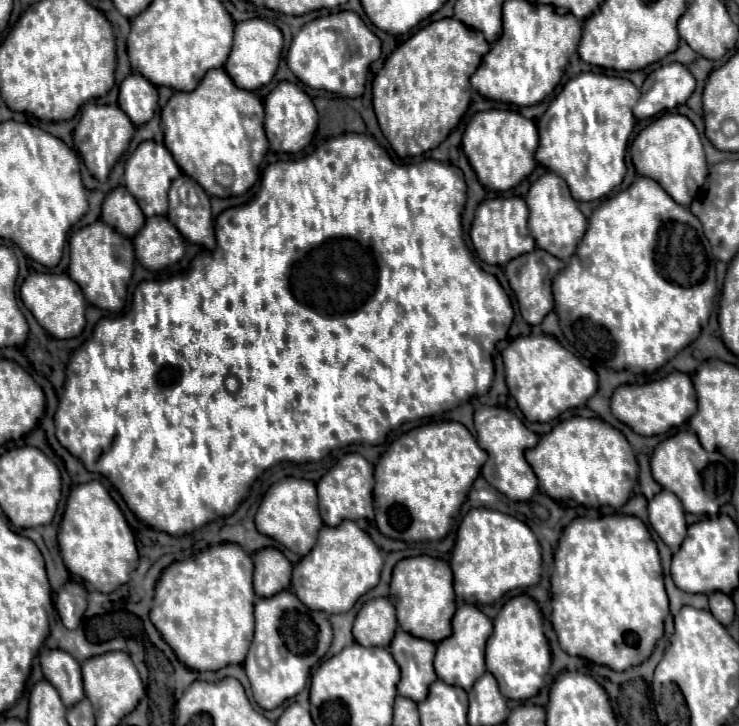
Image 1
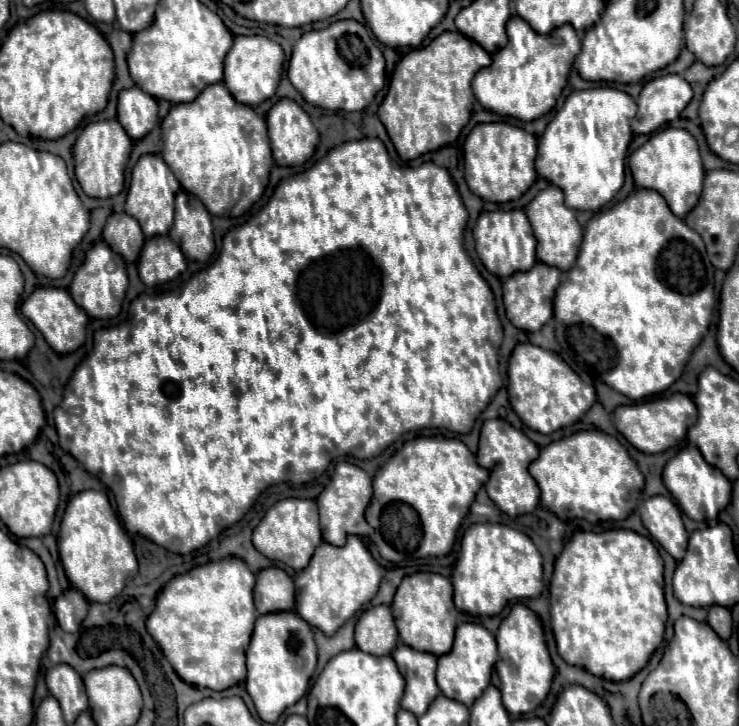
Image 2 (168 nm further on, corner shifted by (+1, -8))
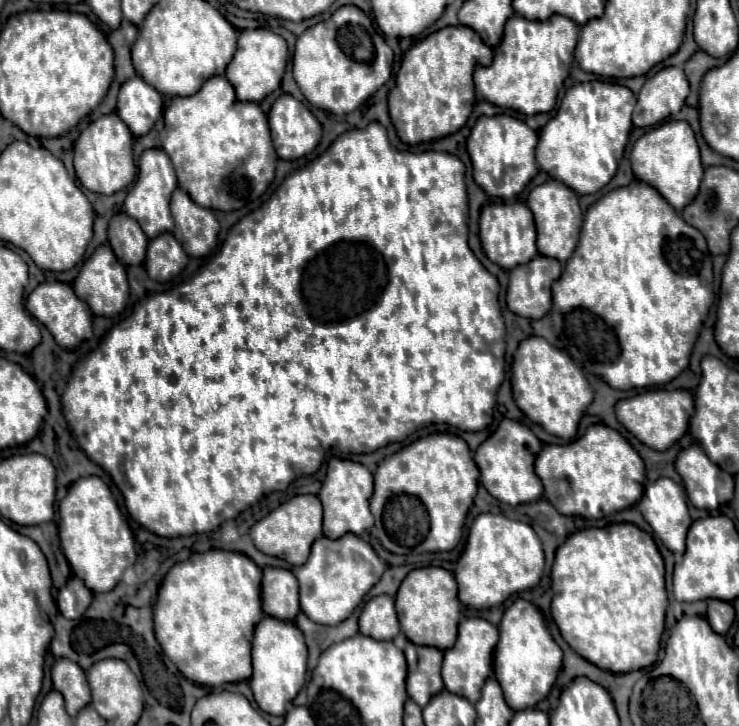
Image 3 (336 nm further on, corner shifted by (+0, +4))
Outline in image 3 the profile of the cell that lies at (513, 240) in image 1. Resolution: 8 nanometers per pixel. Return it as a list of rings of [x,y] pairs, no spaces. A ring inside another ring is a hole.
[[[510,202],[510,204],[486,204],[480,212],[480,240],[486,256],[502,266],[504,270],[510,270],[518,264],[530,262],[538,250],[536,250],[536,232],[534,232],[534,218],[526,204],[522,202]]]

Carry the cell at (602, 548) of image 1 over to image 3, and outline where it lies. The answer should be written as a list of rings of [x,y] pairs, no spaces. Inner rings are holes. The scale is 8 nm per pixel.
[[[622,522],[622,524],[610,524],[606,528],[586,528],[586,530],[578,530],[574,534],[568,536],[568,540],[556,550],[556,560],[554,560],[554,566],[551,570],[552,579],[552,592],[554,592],[554,598],[551,603],[551,613],[562,638],[568,642],[568,646],[572,650],[576,650],[582,658],[586,658],[588,662],[596,664],[598,668],[602,670],[610,670],[610,672],[632,672],[632,670],[640,670],[640,668],[646,668],[650,666],[654,660],[656,660],[656,654],[658,654],[658,648],[660,648],[660,636],[664,632],[664,612],[668,606],[668,596],[665,586],[665,567],[664,560],[658,552],[658,546],[654,542],[654,538],[640,530],[636,524],[628,524],[628,522]]]

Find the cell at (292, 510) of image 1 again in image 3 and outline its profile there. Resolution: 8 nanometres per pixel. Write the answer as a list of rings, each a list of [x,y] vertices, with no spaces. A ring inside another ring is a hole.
[[[314,494],[294,496],[250,528],[250,538],[260,552],[284,558],[290,566],[302,566],[306,562],[310,546],[318,536],[322,536],[322,504]]]

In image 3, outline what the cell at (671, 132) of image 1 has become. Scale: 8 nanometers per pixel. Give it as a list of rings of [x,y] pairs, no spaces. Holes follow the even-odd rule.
[[[668,120],[660,126],[654,126],[644,136],[640,136],[632,146],[630,164],[636,178],[658,188],[658,192],[662,192],[662,196],[676,212],[682,212],[682,208],[690,204],[690,200],[694,200],[704,176],[704,166],[700,162],[696,136],[688,122],[676,122],[676,120]]]

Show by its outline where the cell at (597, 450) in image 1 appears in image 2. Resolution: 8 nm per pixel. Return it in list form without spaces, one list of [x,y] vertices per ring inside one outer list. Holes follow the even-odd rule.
[[[601,430],[577,432],[541,448],[539,458],[529,466],[529,474],[541,490],[541,506],[561,520],[585,518],[589,522],[627,518],[641,496],[643,474],[625,446]]]

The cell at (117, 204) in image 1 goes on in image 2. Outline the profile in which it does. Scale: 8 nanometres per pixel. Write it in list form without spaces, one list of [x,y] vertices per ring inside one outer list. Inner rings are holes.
[[[113,214],[105,224],[103,240],[109,244],[109,248],[113,248],[113,252],[125,256],[127,262],[137,262],[145,236],[135,218],[127,214]]]

